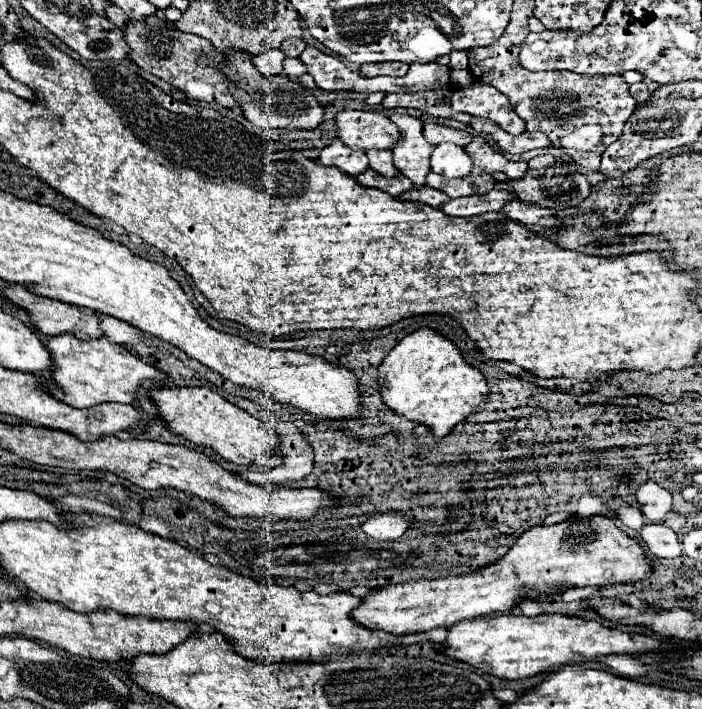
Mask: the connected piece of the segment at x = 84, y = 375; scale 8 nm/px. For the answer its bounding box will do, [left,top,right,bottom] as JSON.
[44,334,166,408]

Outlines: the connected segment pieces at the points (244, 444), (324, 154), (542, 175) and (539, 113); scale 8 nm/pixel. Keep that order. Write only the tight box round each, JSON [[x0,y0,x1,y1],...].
[[148,388,278,466],[318,138,368,176],[492,156,590,210],[468,18,636,172]]

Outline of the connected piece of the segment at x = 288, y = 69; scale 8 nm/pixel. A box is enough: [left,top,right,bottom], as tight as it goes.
[284,58,306,82]

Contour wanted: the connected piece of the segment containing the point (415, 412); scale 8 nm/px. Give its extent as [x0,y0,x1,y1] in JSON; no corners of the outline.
[378,328,488,438]

